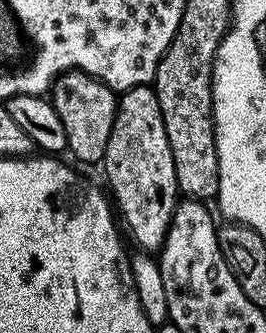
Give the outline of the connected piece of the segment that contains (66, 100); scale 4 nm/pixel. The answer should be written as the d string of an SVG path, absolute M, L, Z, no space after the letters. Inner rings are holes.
M68 69L55 77L48 100L54 106L56 115L60 115L60 123L64 123L66 149L74 152L82 161L101 162L106 155L114 115L118 110L115 90L90 73Z

